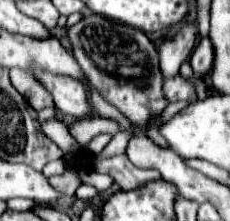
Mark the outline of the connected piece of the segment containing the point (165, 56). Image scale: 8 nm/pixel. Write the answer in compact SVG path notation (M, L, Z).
M184 23L174 37L165 40L158 48L160 53L160 67L164 77L170 77L178 73L180 65L190 57L190 51L194 49L198 41L198 25L196 23Z

